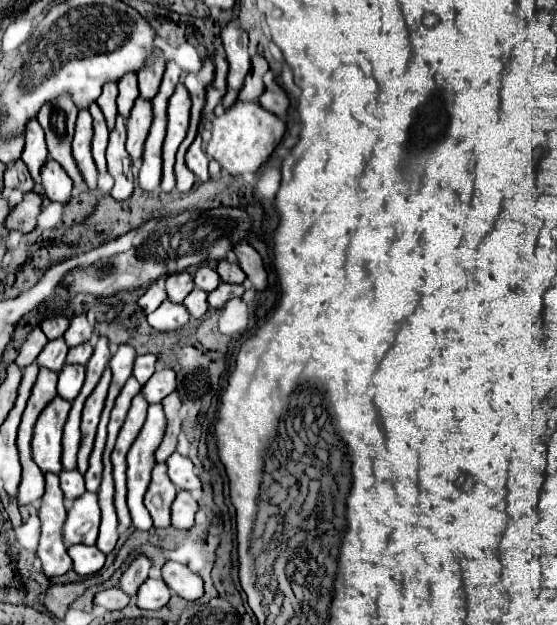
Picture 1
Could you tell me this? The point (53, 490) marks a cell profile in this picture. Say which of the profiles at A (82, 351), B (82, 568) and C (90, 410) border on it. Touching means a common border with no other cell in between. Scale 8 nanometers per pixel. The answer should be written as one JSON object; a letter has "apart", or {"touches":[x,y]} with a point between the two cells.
{"A":"apart","B":{"touches":[70,557]},"C":"apart"}

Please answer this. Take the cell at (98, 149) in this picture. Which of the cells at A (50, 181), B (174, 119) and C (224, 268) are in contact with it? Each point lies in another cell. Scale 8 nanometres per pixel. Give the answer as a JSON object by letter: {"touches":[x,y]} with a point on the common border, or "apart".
{"A":"apart","B":"apart","C":"apart"}

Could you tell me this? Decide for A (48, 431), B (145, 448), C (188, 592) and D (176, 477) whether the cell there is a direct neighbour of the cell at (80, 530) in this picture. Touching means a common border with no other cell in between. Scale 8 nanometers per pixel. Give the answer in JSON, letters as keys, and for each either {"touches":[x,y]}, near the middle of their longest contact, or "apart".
{"A":"apart","B":"apart","C":"apart","D":"apart"}

